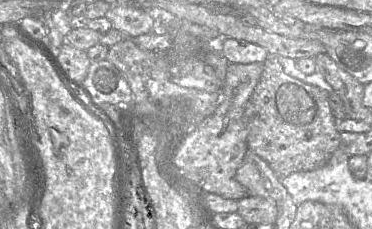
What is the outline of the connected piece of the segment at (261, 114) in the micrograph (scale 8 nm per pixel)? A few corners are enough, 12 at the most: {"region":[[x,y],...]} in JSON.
{"region":[[263,63],[248,149],[280,179],[340,147],[326,90]]}

